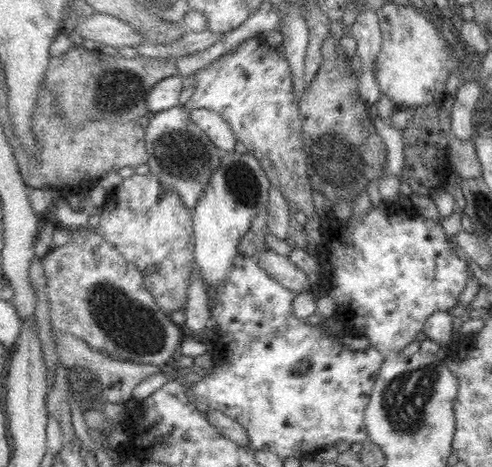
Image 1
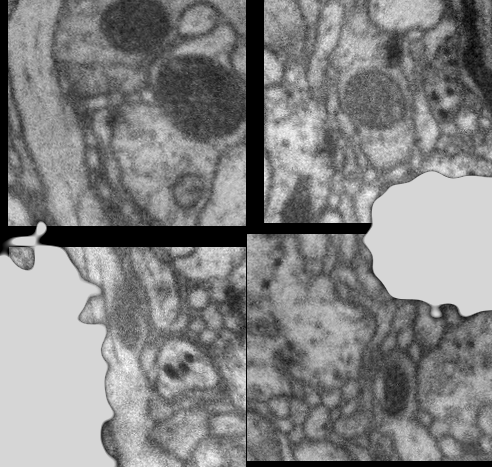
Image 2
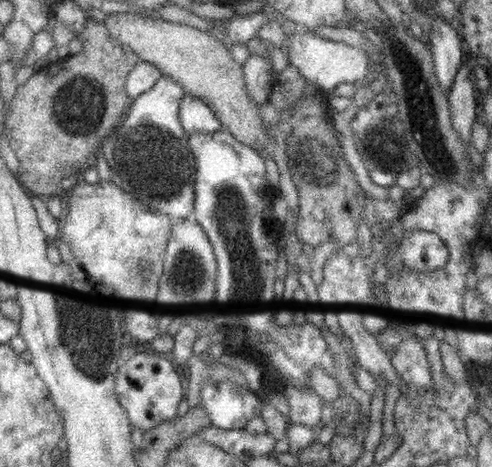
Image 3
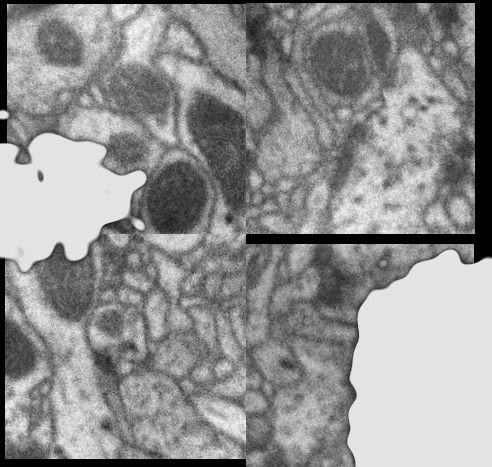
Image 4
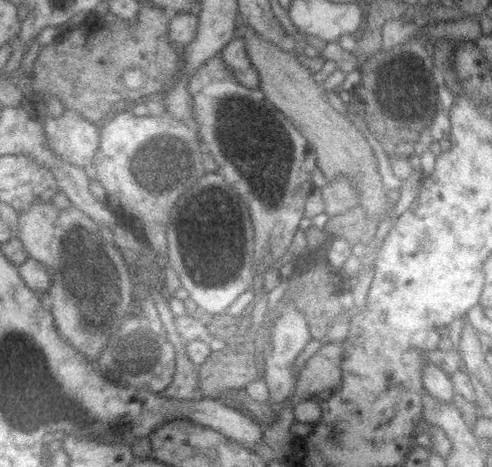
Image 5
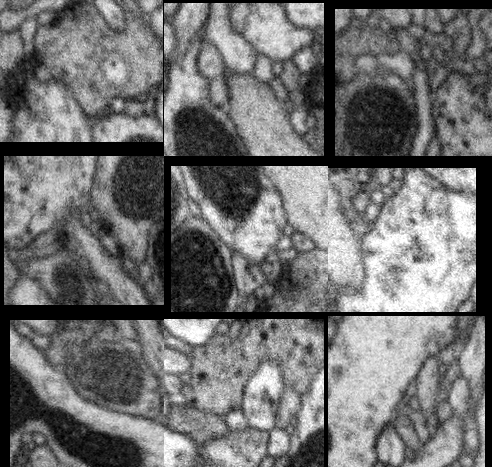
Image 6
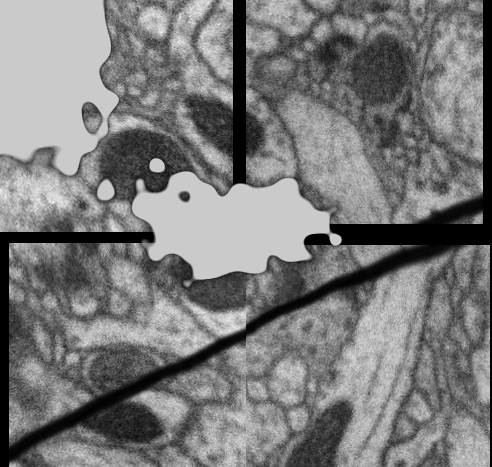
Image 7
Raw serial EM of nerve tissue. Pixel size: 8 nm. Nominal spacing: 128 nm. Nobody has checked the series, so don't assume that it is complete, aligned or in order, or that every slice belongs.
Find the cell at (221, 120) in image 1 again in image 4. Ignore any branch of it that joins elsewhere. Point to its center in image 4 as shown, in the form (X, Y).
(180, 39)

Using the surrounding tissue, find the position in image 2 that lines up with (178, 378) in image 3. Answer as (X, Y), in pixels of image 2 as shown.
(207, 363)

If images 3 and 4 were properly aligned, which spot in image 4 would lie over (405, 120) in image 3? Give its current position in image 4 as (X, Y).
(359, 47)

